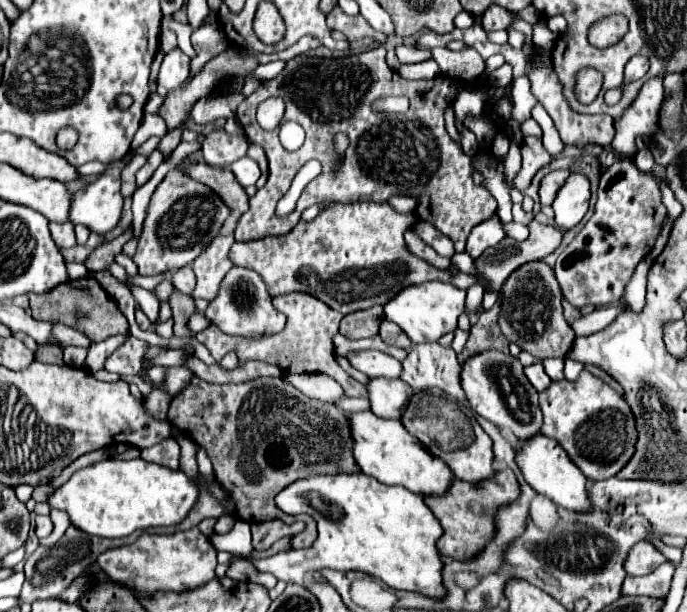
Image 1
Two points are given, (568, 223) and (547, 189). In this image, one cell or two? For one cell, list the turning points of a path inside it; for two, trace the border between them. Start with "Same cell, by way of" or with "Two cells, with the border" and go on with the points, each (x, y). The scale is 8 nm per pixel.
Two cells, with the border (551, 205), (558, 194), (559, 188), (562, 188), (563, 184), (566, 183), (572, 170)

